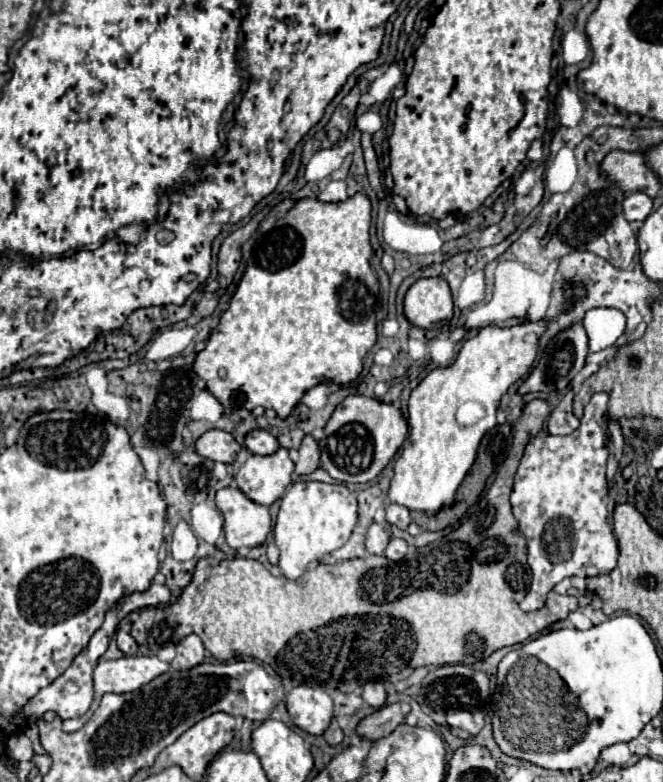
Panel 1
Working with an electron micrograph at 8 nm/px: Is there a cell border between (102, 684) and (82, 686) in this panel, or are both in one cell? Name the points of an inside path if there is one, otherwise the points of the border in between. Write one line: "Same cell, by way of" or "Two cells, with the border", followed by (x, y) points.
Two cells, with the border (62, 722), (67, 719), (79, 718), (90, 709), (94, 699), (93, 671), (98, 665), (99, 659), (103, 658)

